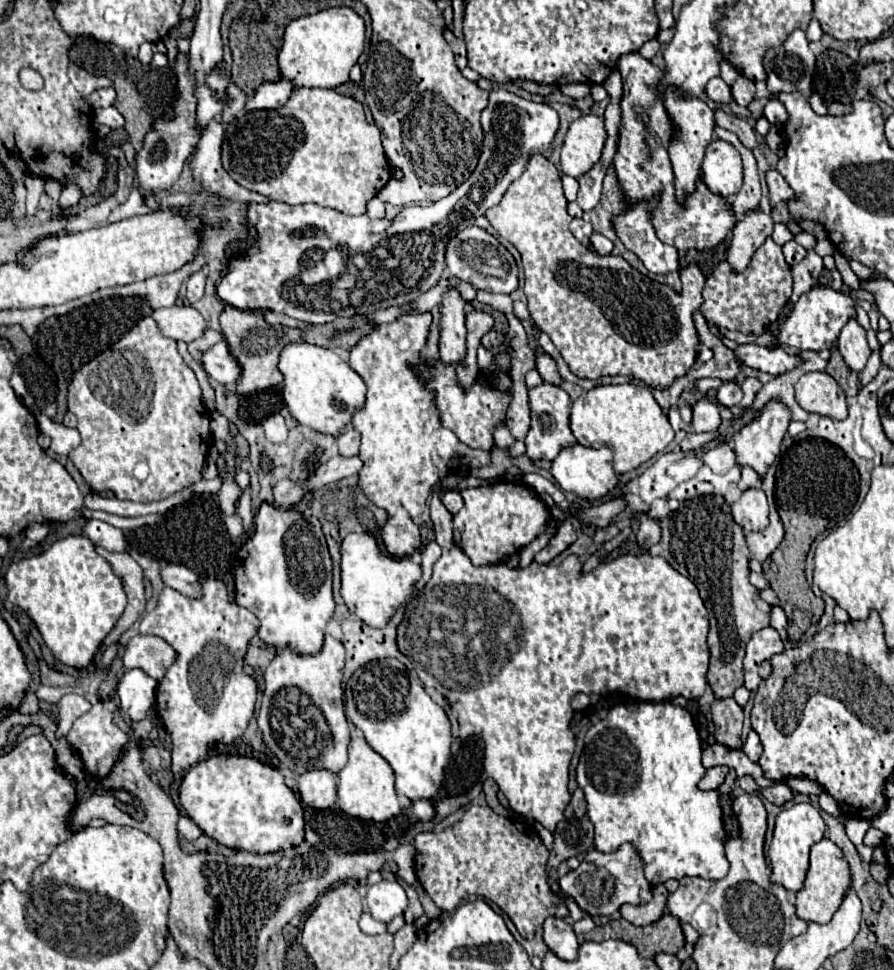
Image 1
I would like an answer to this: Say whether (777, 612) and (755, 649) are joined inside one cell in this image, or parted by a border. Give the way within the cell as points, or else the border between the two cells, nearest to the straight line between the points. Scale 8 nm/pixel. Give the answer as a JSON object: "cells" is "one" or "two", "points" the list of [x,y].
{"cells":"two","points":[[770,625],[774,627],[774,630],[777,630],[779,632],[779,635],[781,636],[783,642]]}

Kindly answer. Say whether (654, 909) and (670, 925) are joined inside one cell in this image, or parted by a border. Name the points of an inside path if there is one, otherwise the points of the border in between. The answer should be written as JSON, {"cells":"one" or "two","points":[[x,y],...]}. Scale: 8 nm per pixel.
{"cells":"two","points":[[618,915],[634,924],[634,926],[647,926],[657,922],[665,914],[666,910]]}

